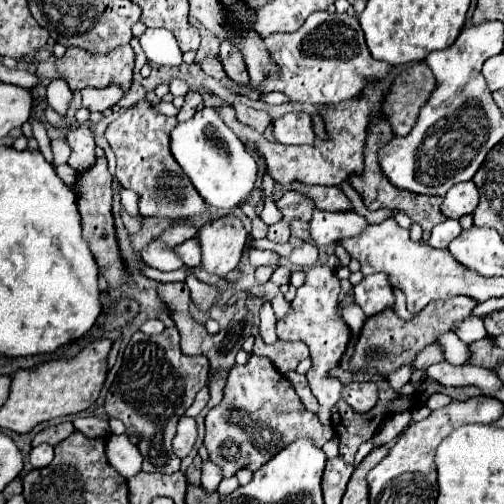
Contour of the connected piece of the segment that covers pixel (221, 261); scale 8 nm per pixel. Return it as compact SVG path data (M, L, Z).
M220 217L200 229L201 263L203 267L225 277L241 259L247 231L237 217Z

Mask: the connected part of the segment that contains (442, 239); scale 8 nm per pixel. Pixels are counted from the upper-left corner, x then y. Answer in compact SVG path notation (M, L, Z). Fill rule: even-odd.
M445 219L443 223L439 223L439 225L433 227L429 245L437 247L437 249L445 249L459 233L461 233L459 221L457 221L457 219Z

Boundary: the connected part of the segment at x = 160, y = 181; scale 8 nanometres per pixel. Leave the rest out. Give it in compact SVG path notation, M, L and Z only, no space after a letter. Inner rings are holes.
M137 103L105 131L105 137L117 157L117 179L125 189L131 189L139 195L141 215L165 219L171 225L177 225L179 221L189 223L207 211L205 201L201 201L201 195L197 189L193 189L193 183L187 181L177 161L173 161L173 153L169 153L169 133L177 123L176 117L155 112L153 105Z

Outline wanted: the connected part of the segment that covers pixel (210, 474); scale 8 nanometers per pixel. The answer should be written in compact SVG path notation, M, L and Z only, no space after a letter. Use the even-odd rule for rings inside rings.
M205 461L205 463L203 463L201 487L203 487L205 491L215 491L221 479L223 479L223 475L221 475L221 469L219 469L217 465L213 465L211 461Z

